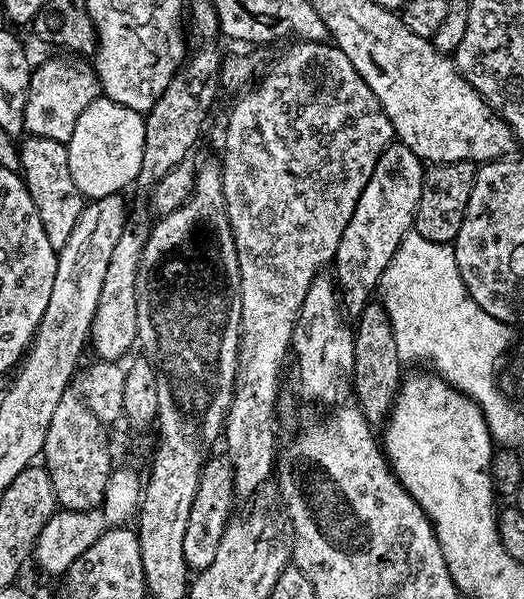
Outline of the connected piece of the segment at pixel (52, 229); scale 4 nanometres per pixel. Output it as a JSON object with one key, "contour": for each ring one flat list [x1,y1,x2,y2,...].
{"contour":[[27,136,25,140,26,142,23,140,20,145,20,176,26,182,28,195,32,195,32,203,36,203,40,223,44,223,44,235,48,235,48,243,52,243,52,247,57,251,62,249,72,236,84,208,84,197,73,182,72,173,69,171,67,146,63,142,32,136]]}

